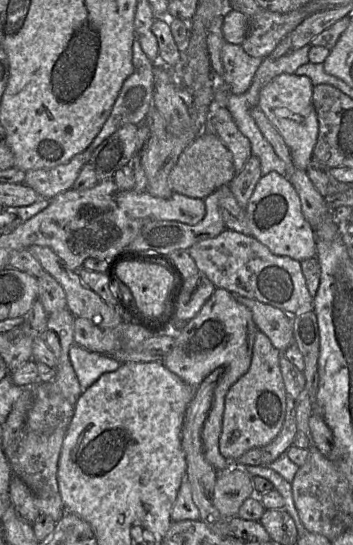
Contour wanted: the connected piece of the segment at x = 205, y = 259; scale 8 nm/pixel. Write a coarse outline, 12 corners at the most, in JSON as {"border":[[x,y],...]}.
{"border":[[225,229],[187,251],[216,288],[314,310],[300,262]]}

